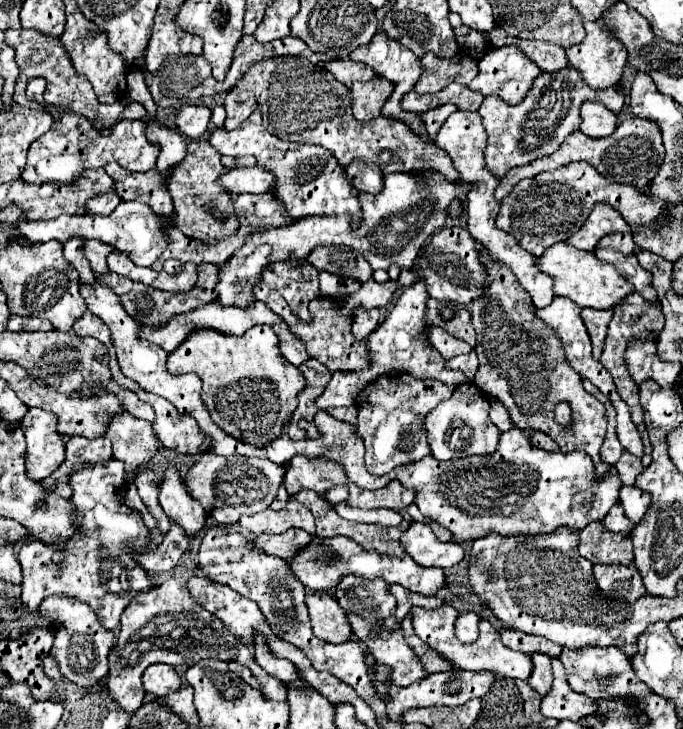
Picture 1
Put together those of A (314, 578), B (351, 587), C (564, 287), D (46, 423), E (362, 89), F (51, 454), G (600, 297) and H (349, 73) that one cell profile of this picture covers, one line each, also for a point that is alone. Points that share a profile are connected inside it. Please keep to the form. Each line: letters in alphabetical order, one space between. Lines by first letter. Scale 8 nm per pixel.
A
B
C G
D F
E
H

